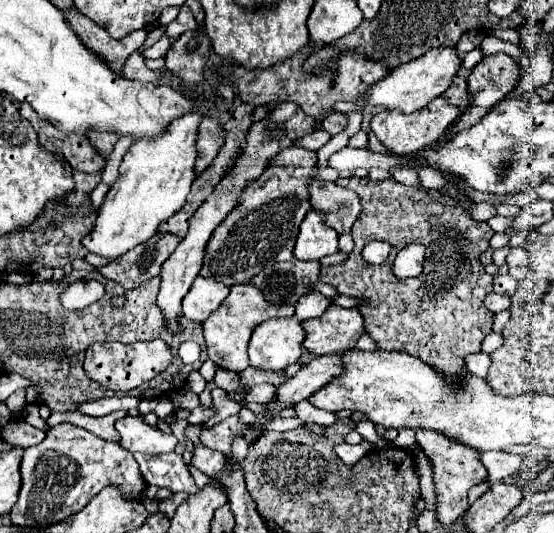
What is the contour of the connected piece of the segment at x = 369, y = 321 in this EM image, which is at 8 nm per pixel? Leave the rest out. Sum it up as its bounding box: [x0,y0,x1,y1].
[320,176,494,372]

